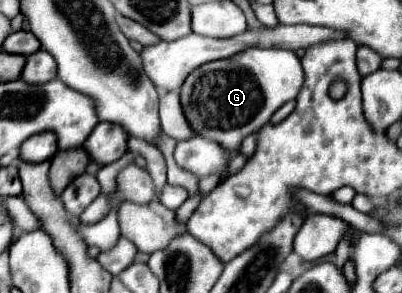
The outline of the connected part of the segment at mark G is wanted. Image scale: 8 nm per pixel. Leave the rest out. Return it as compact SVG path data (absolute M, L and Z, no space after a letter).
M249 48L231 58L213 60L195 68L181 86L181 106L189 126L195 130L195 136L215 140L231 152L239 152L245 136L259 132L275 110L279 110L287 100L295 100L303 84L303 68L295 52L281 48Z

